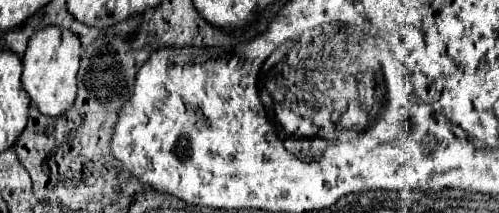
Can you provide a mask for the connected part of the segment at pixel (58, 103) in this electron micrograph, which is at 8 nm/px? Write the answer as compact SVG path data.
M47 26L31 36L23 56L21 82L31 102L39 108L41 114L57 118L75 104L75 94L77 94L75 76L79 70L79 58L81 58L81 42L75 34L71 34L71 30Z

